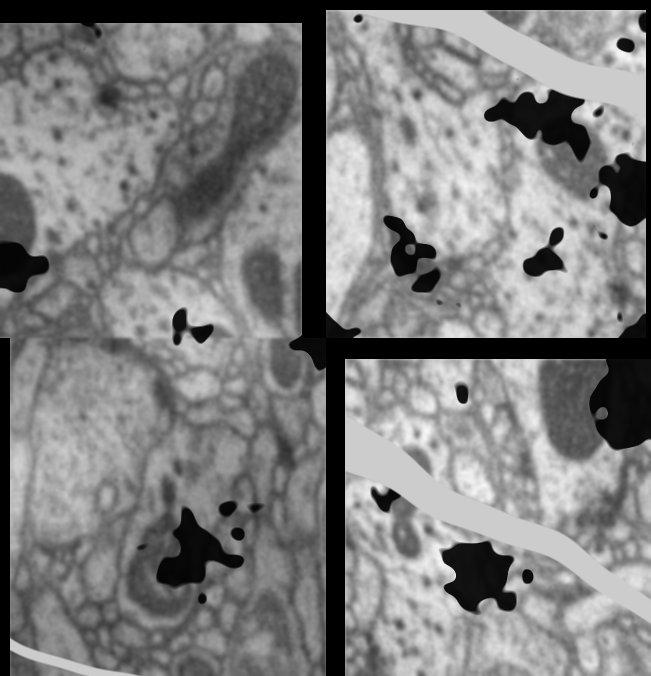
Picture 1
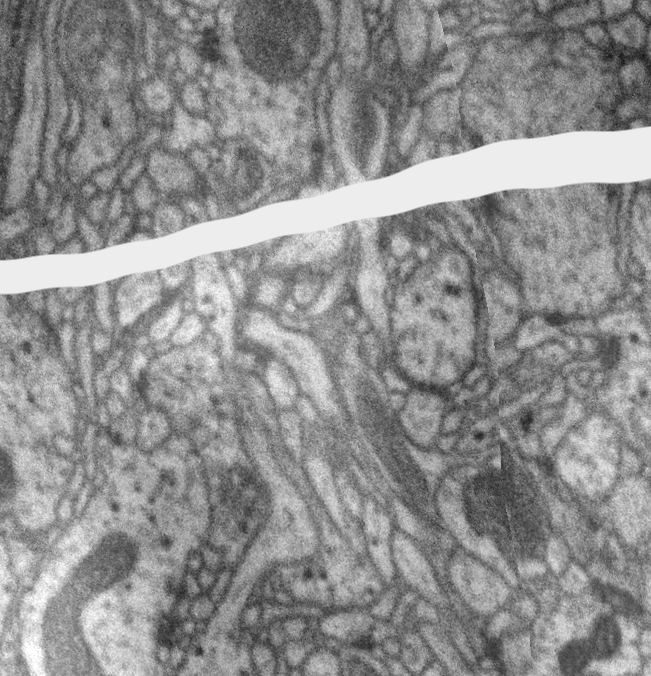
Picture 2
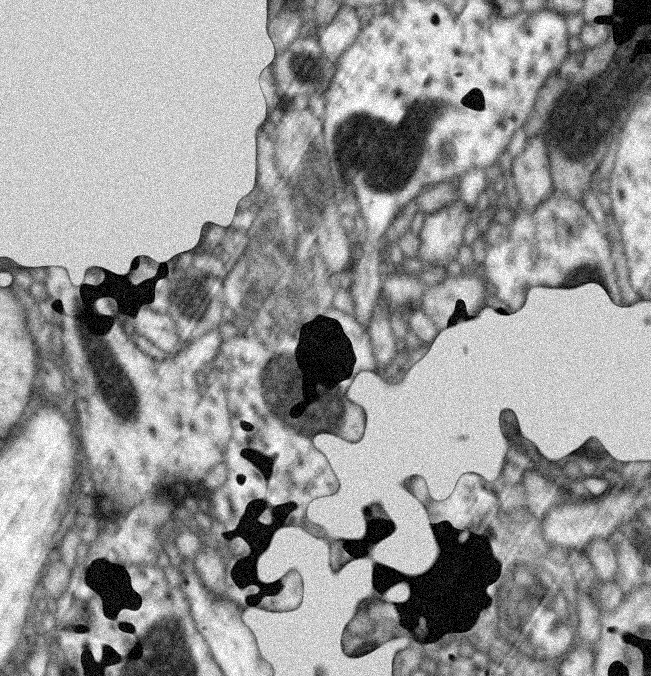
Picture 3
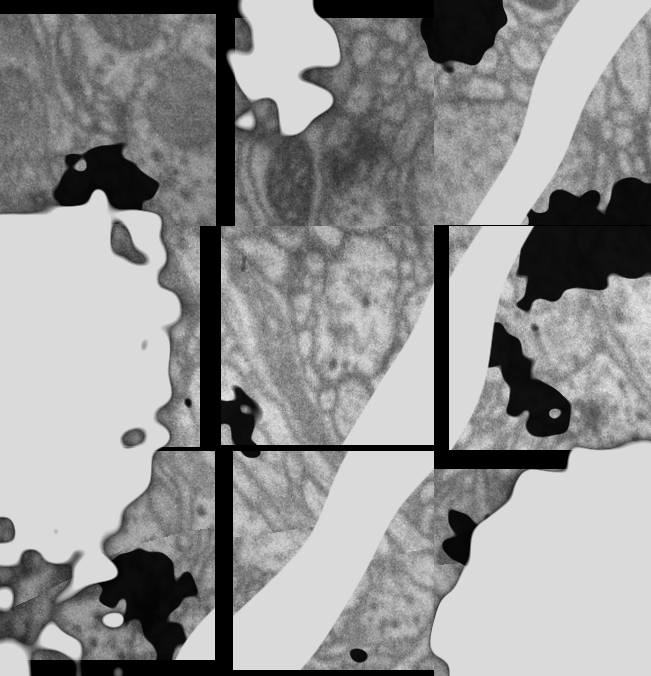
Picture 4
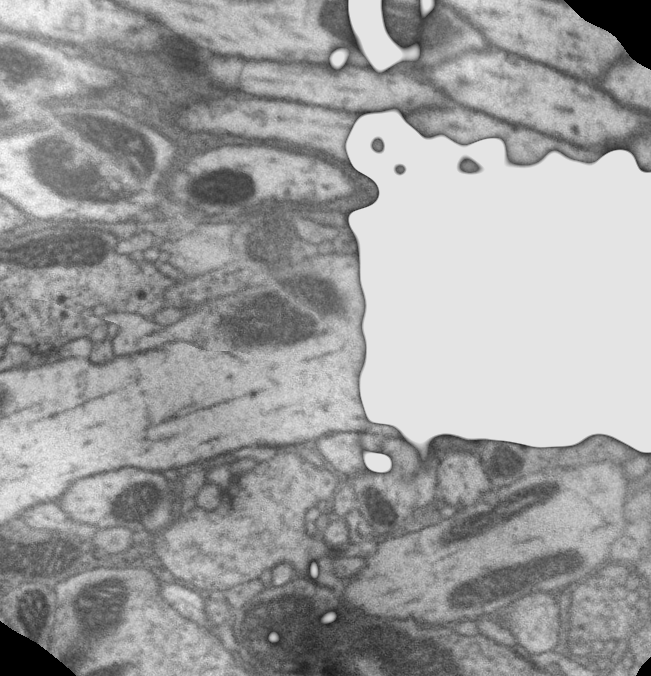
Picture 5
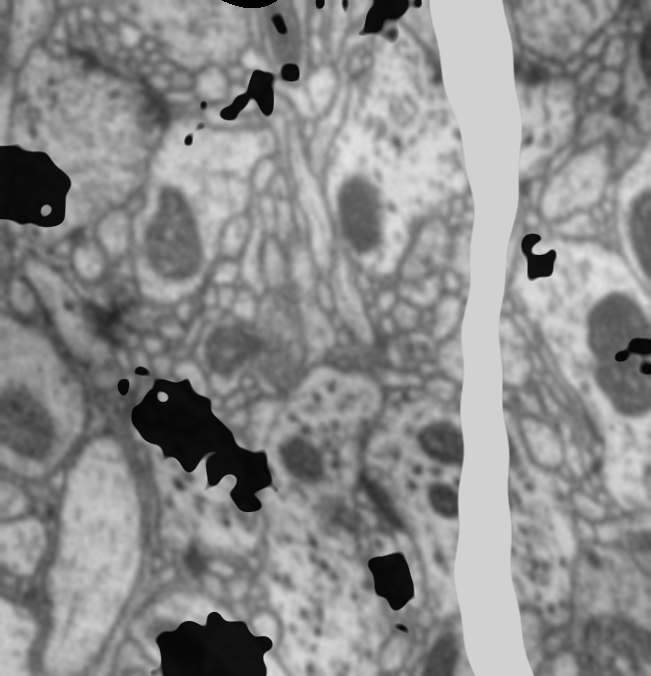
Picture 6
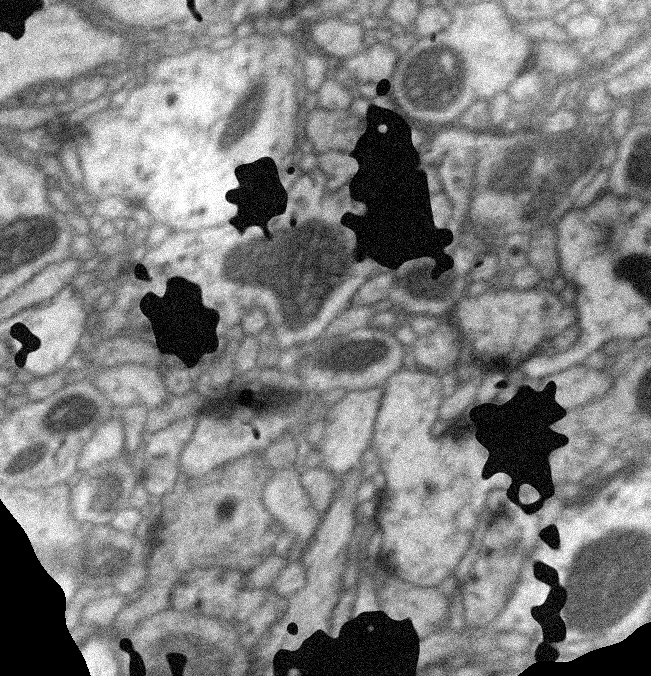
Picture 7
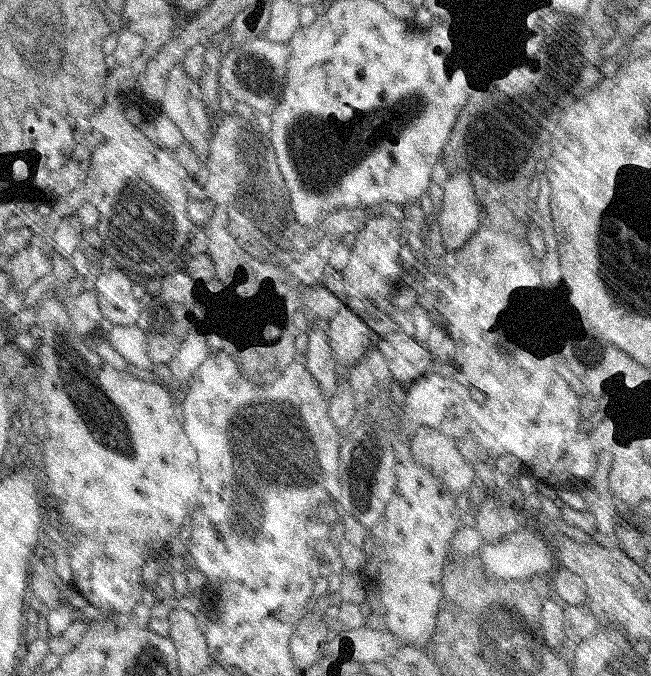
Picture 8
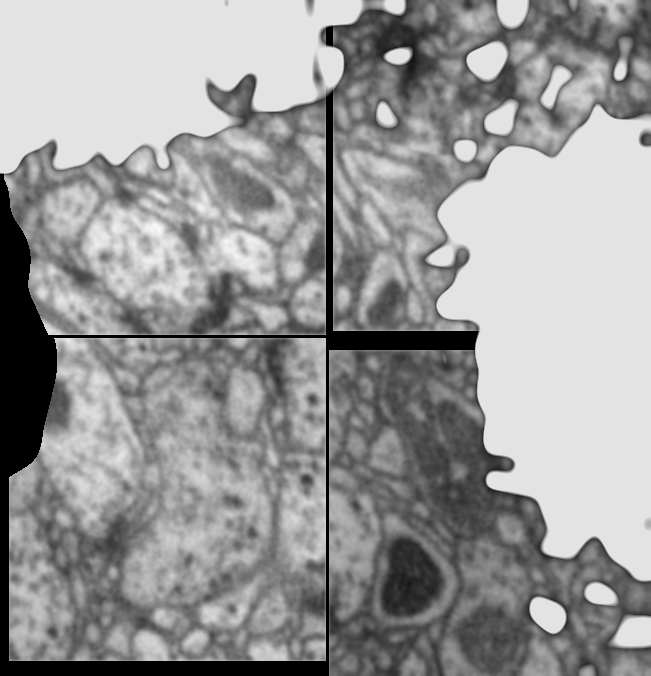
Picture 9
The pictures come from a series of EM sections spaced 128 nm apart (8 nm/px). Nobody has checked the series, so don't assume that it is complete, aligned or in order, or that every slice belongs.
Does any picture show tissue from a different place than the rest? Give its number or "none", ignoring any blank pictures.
5

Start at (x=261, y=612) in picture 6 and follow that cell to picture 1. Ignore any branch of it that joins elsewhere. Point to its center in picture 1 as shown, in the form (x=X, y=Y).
(x=487, y=323)

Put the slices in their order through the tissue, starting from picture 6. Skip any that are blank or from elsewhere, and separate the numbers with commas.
6, 1, 3, 8, 7, 9, 4, 2

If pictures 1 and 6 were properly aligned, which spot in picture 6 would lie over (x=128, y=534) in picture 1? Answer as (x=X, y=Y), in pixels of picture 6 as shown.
(x=129, y=231)

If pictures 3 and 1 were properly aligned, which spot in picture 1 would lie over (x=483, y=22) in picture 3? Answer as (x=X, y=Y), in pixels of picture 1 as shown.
(x=99, y=106)

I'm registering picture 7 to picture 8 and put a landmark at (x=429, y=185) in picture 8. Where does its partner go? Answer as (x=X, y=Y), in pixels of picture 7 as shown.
(x=613, y=341)

